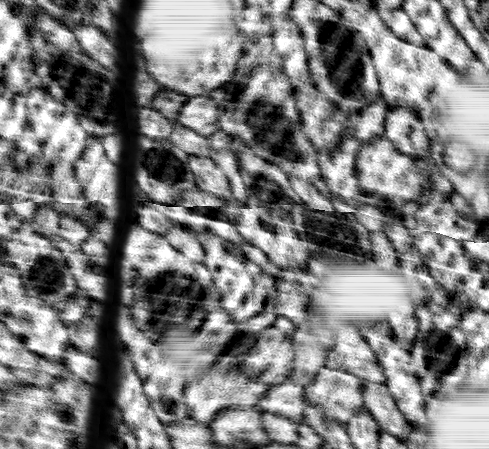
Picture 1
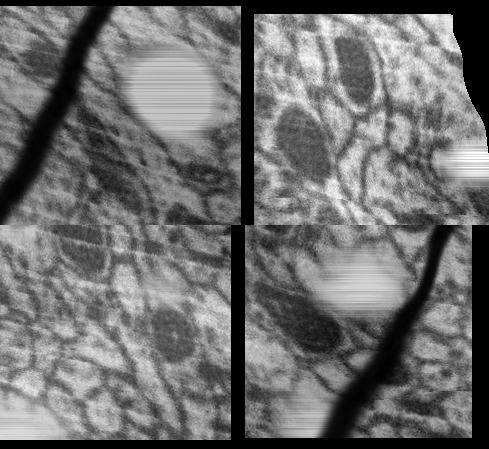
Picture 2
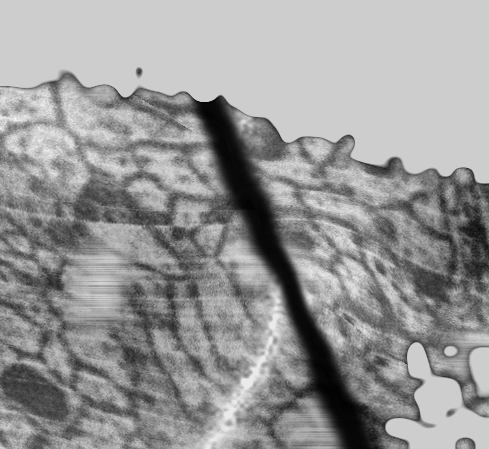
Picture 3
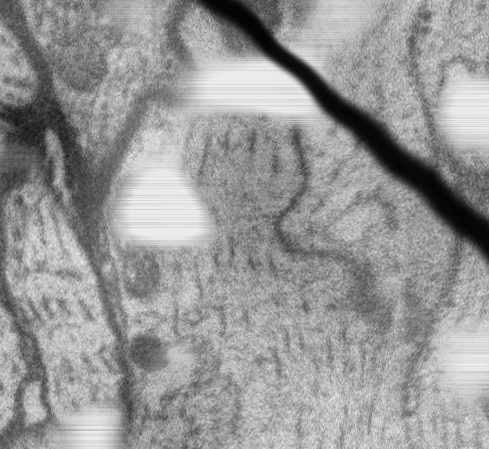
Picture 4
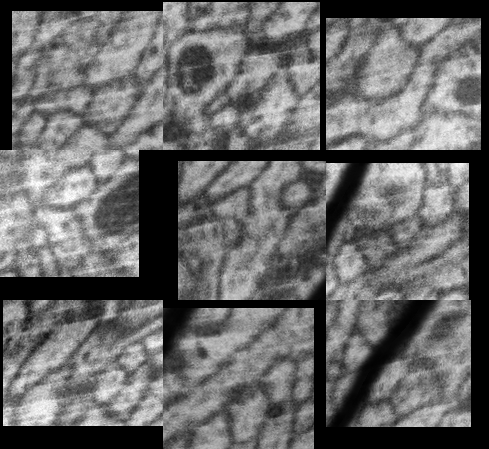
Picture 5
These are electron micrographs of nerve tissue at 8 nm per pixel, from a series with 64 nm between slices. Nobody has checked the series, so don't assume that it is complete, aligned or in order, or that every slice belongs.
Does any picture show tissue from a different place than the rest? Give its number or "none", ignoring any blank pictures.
4

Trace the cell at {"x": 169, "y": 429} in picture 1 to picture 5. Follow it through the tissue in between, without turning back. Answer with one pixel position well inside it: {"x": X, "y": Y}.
{"x": 87, "y": 145}

